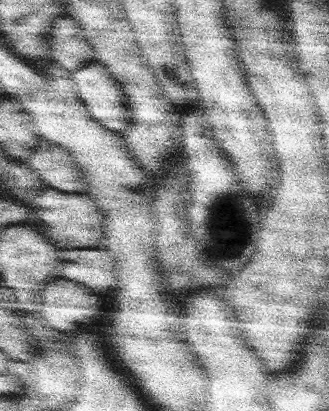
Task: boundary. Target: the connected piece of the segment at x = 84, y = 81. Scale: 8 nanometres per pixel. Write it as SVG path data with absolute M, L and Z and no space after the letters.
M96 61L75 70L75 80L78 82L79 95L86 100L91 115L102 123L103 127L121 134L129 127L131 110L127 92L123 83L115 79L115 73L107 63Z

